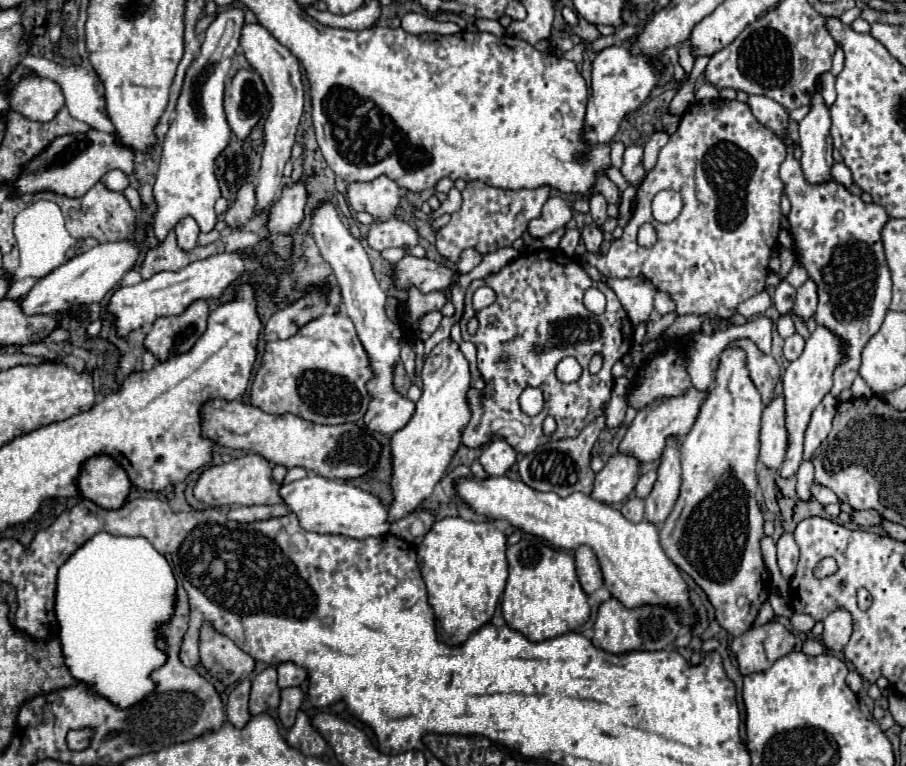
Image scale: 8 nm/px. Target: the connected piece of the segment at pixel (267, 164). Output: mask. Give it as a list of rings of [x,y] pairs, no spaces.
[[[246,24],[242,28],[242,38],[240,44],[244,48],[244,56],[250,62],[250,66],[260,74],[270,98],[272,98],[272,108],[264,124],[264,152],[262,152],[262,168],[258,174],[258,184],[256,184],[256,200],[258,208],[268,208],[282,190],[284,184],[284,164],[290,160],[290,150],[296,142],[296,132],[298,124],[304,112],[304,84],[302,84],[302,70],[300,70],[300,60],[286,48],[282,46],[264,26],[260,24]]]

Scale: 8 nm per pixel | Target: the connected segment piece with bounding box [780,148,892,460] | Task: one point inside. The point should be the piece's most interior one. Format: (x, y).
(845, 258)

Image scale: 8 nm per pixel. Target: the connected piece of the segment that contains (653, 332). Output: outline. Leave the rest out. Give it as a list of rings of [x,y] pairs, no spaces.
[[[666,314],[666,316],[660,316],[660,318],[656,318],[656,320],[650,320],[648,324],[646,324],[646,336],[644,336],[644,342],[652,342],[652,340],[656,340],[672,322],[674,322],[674,318],[676,318],[676,314]]]

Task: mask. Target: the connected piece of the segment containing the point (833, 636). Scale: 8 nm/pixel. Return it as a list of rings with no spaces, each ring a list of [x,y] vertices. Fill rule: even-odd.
[[[834,610],[826,620],[824,620],[824,632],[822,640],[828,650],[842,650],[852,634],[852,614],[848,610]]]

